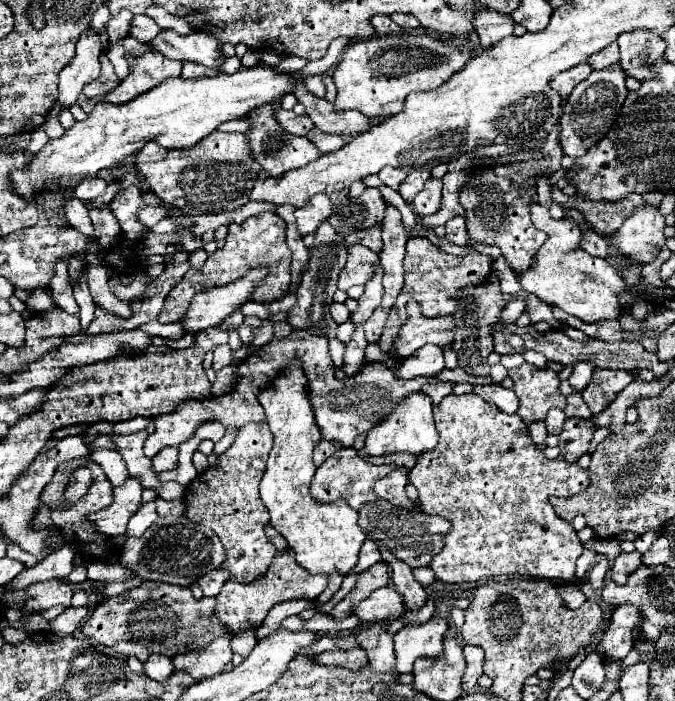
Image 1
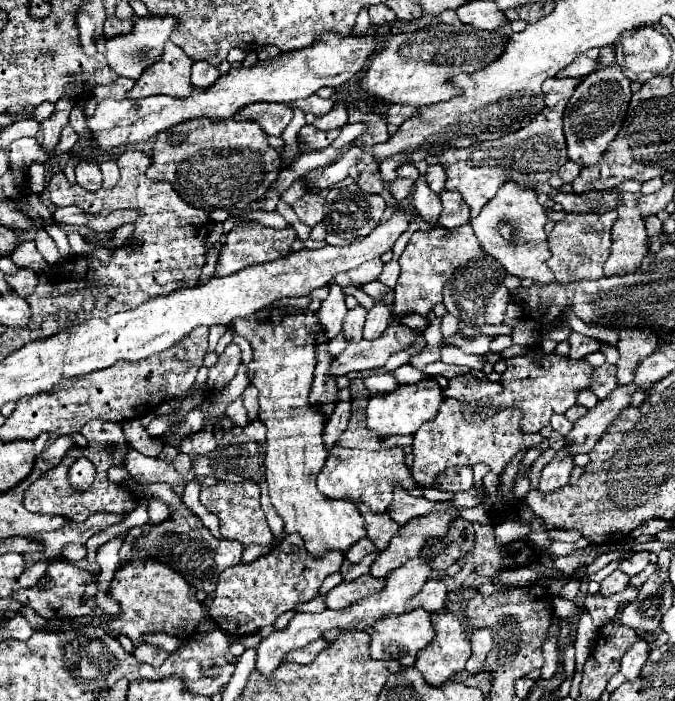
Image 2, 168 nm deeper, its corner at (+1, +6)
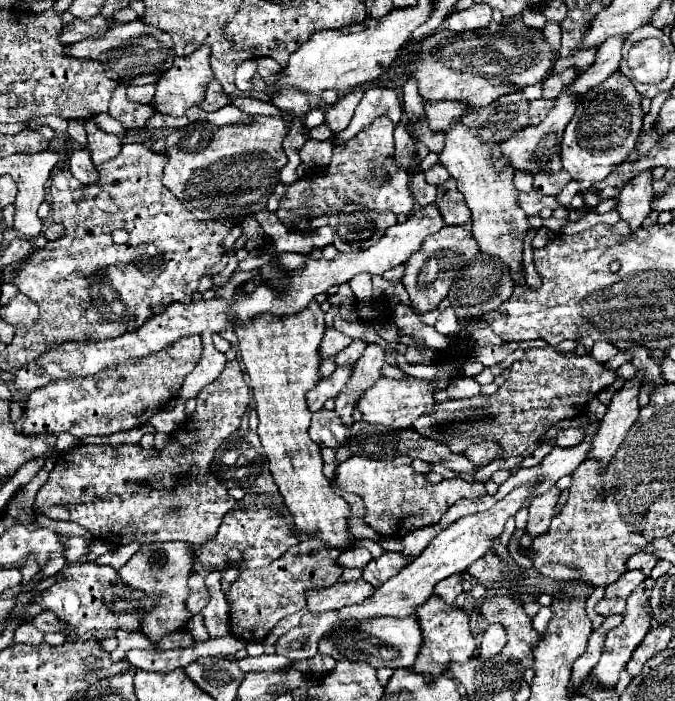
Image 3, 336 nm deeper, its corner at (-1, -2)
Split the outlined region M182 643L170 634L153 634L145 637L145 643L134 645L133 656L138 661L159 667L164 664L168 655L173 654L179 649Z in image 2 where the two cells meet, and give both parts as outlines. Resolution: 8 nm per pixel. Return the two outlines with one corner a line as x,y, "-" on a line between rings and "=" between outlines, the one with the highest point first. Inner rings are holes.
153,634
151,636
145,637
145,643
153,644
165,650
165,653
168,655
173,654
179,649
180,645
182,644
176,637
170,634
=
149,643
134,645
132,654
138,661
154,667
161,666
164,664
165,659
168,658
168,653
165,653
165,650

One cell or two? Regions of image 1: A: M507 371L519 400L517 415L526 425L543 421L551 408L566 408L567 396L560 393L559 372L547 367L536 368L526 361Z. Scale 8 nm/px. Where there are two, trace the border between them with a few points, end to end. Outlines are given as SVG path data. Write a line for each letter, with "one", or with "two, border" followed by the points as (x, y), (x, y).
A: one

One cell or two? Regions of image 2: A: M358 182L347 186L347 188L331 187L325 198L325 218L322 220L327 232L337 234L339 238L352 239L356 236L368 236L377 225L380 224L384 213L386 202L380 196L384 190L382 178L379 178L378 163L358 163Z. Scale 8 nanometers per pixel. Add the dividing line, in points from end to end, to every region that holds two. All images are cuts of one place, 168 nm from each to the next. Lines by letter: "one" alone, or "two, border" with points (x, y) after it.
A: two, border (355, 183), (365, 191), (379, 194)

